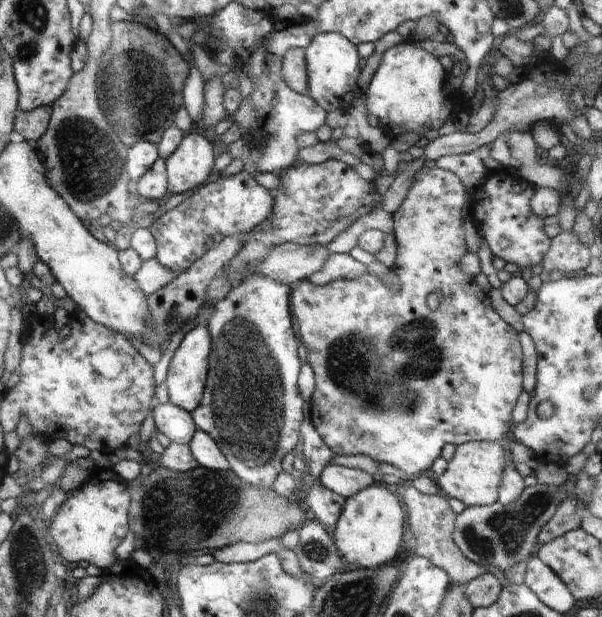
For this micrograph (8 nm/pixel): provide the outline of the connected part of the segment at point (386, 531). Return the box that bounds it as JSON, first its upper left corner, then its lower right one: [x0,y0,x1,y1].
[333,485,404,569]

